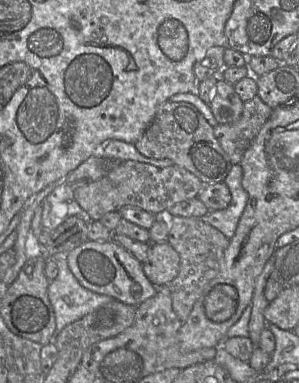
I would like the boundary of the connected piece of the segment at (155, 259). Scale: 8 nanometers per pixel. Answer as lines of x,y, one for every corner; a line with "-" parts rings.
167,242
150,243
149,256
143,271
156,287
167,287
179,273
180,257

